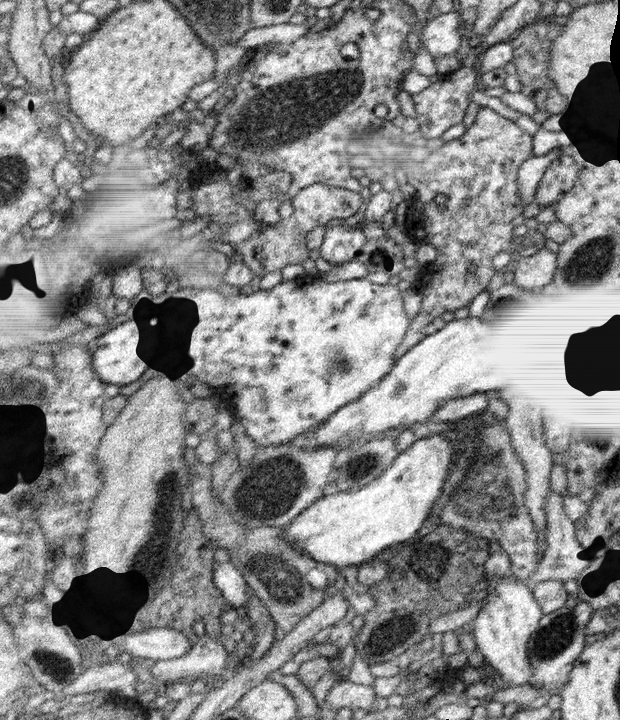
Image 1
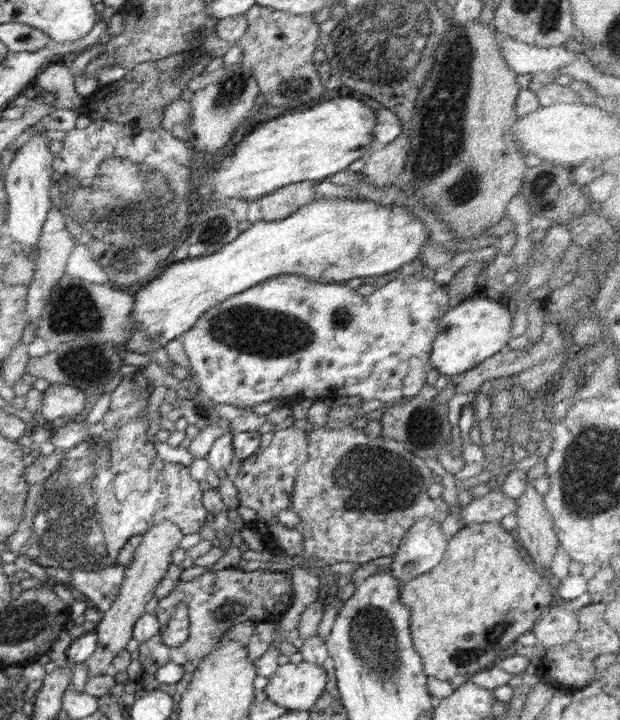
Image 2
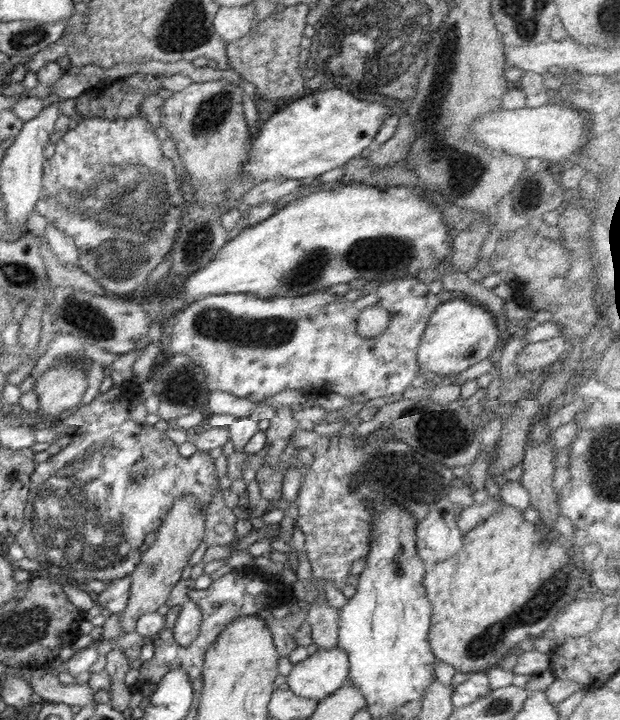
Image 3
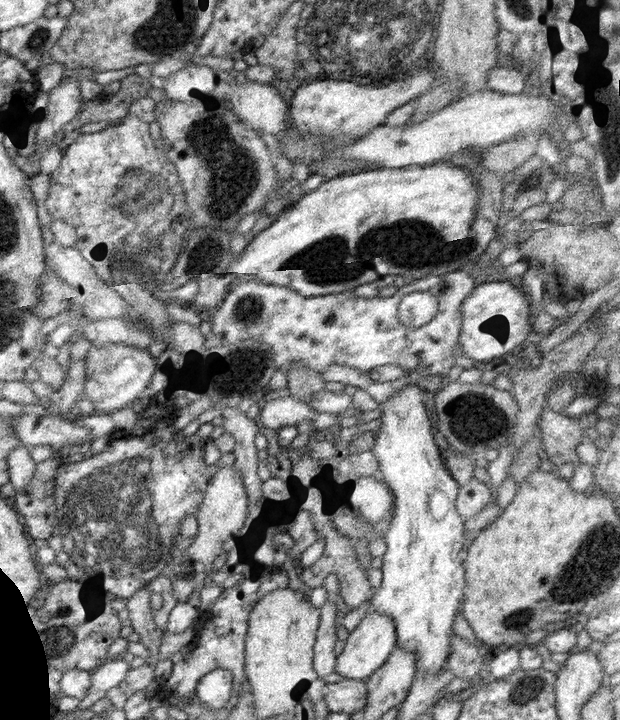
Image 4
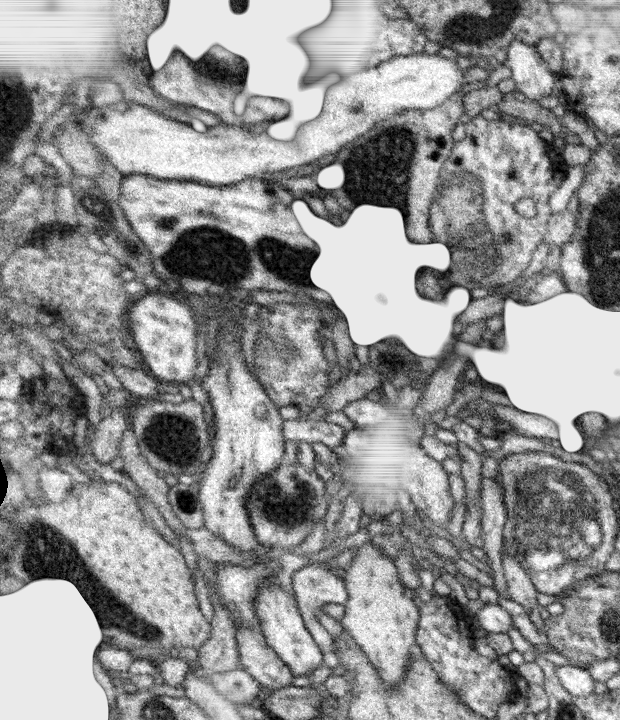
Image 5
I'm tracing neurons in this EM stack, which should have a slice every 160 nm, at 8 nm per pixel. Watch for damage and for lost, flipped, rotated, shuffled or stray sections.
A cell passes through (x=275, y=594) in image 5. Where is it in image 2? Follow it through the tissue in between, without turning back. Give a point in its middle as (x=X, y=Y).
(x=296, y=687)

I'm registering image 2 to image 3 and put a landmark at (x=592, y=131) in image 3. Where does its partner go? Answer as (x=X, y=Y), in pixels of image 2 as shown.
(x=602, y=131)

